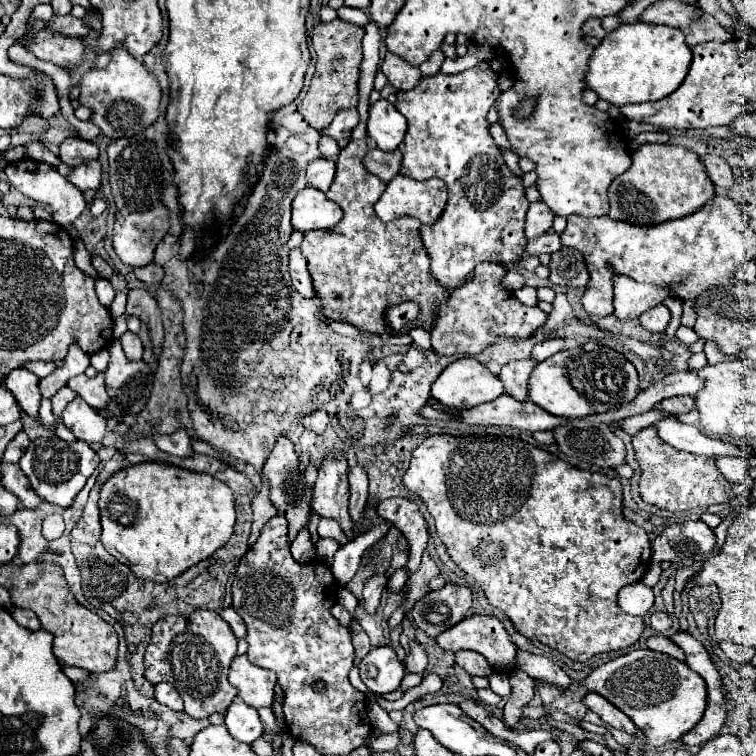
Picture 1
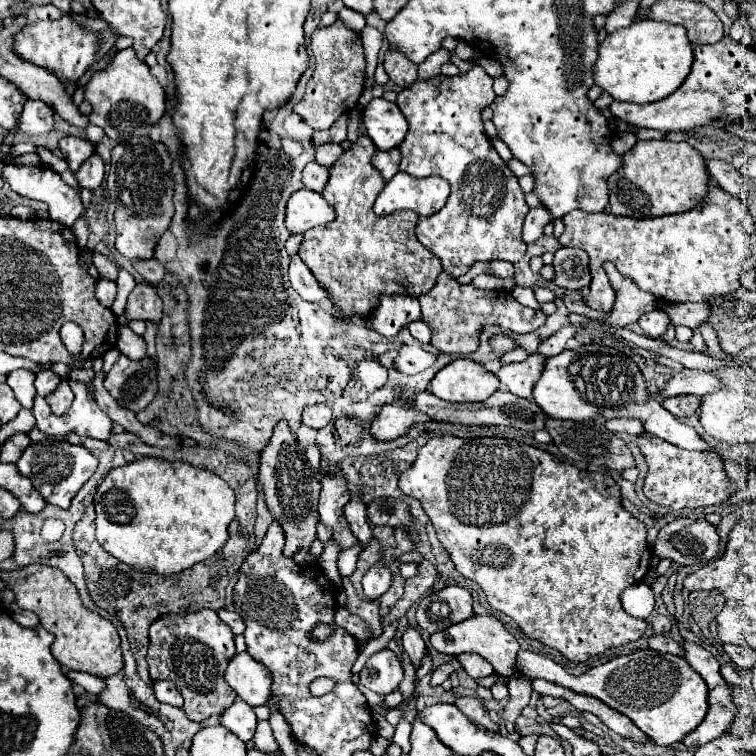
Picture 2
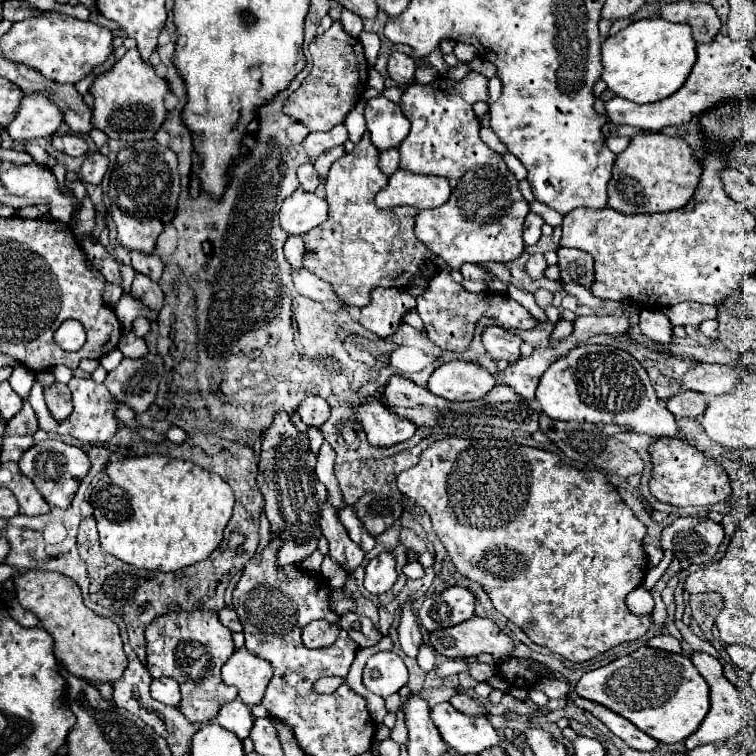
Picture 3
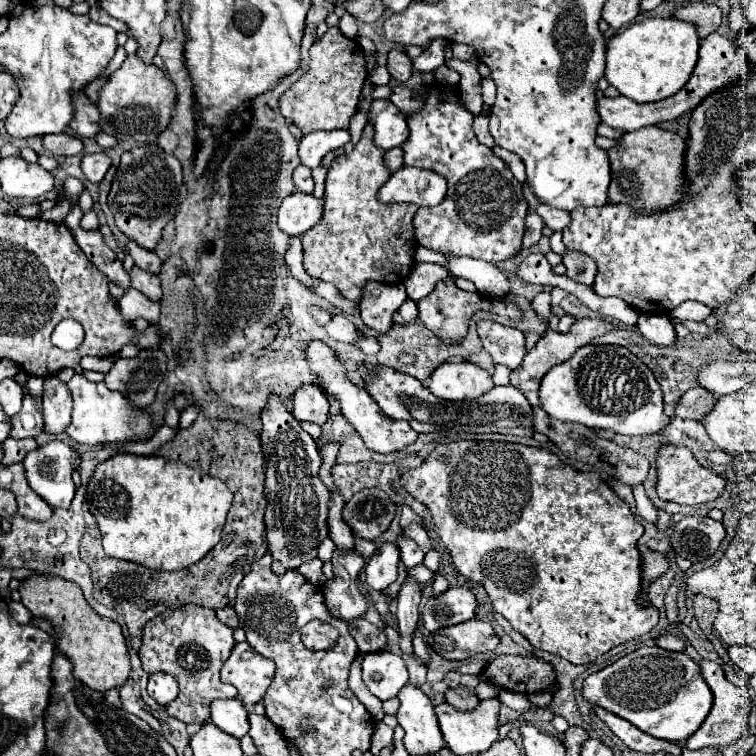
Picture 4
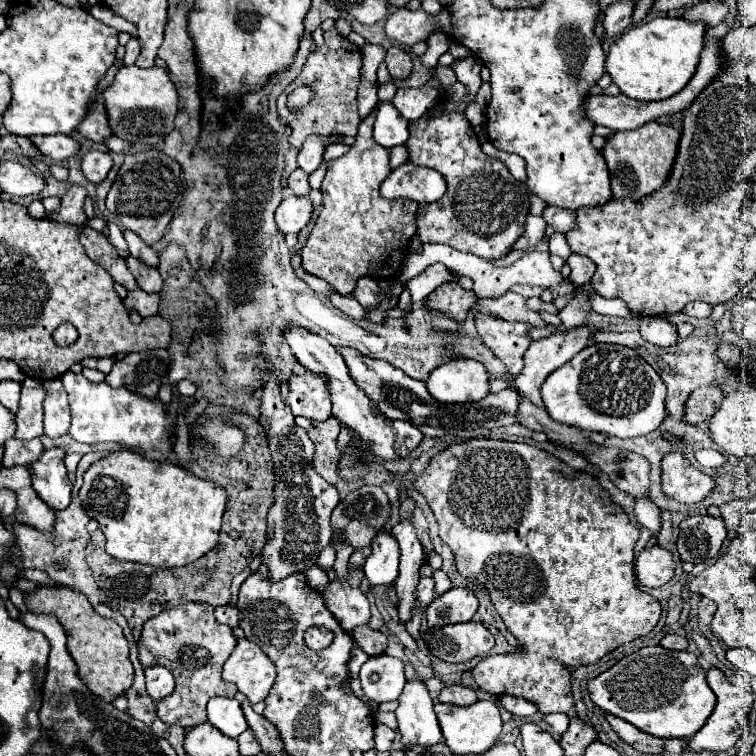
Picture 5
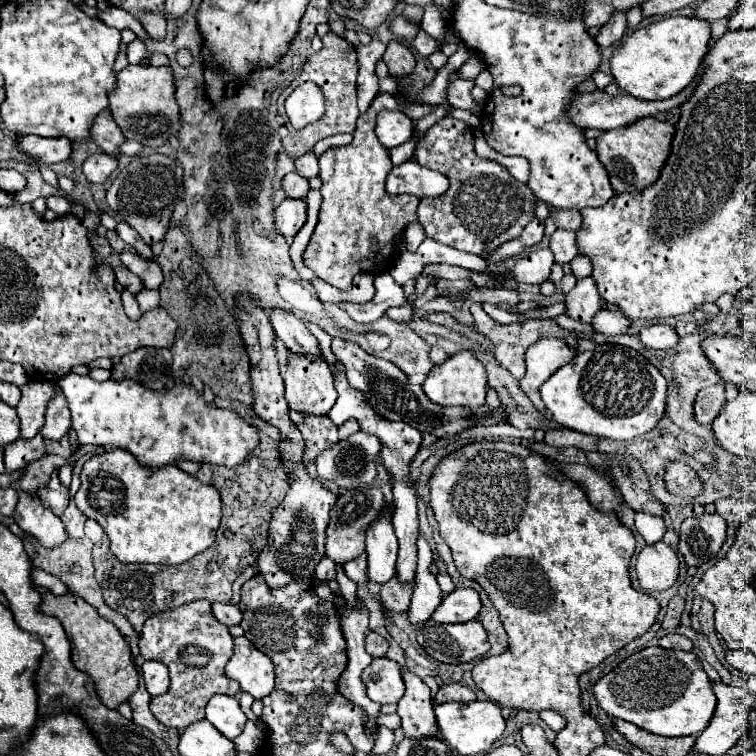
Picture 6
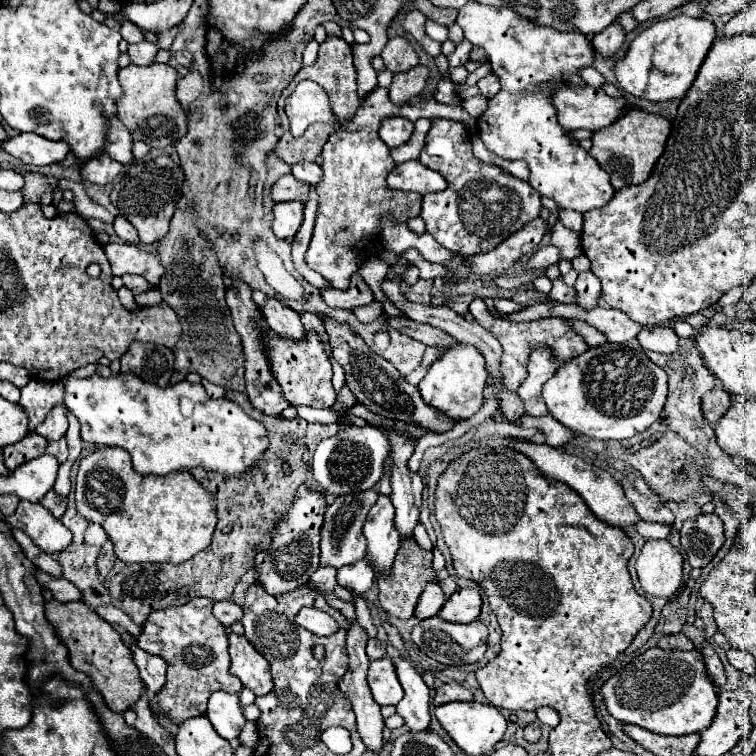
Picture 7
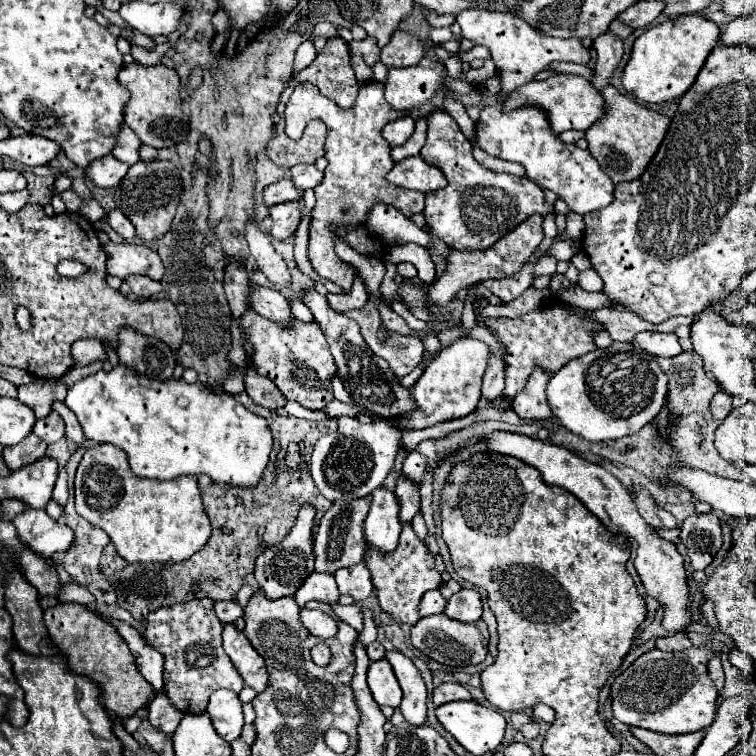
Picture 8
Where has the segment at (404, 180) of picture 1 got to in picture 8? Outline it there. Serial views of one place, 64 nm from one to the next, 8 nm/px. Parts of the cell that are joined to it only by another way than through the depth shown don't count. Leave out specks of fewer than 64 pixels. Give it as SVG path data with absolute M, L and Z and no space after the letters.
M410 156L396 162L386 178L396 186L418 190L424 194L446 186L446 176L442 174L442 170L428 164L422 156Z

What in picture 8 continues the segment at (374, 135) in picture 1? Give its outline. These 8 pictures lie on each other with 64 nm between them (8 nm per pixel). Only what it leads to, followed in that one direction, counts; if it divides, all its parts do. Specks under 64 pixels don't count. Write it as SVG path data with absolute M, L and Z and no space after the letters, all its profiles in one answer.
M410 116L396 118L382 128L382 136L390 146L404 144L412 136L412 132L414 132L414 120Z

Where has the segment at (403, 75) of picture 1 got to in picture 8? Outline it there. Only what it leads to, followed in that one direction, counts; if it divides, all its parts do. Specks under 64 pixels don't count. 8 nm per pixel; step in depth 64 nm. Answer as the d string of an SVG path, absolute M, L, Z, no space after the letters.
M396 30L392 34L392 40L382 48L380 62L388 66L414 66L424 56L424 42L420 42L416 36L404 30Z

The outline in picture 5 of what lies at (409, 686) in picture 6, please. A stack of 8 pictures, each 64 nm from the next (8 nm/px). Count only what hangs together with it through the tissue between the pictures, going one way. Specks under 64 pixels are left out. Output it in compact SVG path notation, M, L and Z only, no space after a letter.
M408 680L398 702L396 718L404 746L432 746L442 742L442 732L432 708L434 704L424 682Z

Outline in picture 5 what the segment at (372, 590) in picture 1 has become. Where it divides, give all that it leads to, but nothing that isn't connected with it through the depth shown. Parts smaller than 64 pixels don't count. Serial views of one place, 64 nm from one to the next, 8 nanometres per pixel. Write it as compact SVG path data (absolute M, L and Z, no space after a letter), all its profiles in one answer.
M380 528L376 532L376 536L372 538L372 554L368 556L366 564L364 564L364 574L368 578L368 582L372 586L388 586L396 580L396 572L398 572L398 544L392 538L390 532L386 532L384 528Z

